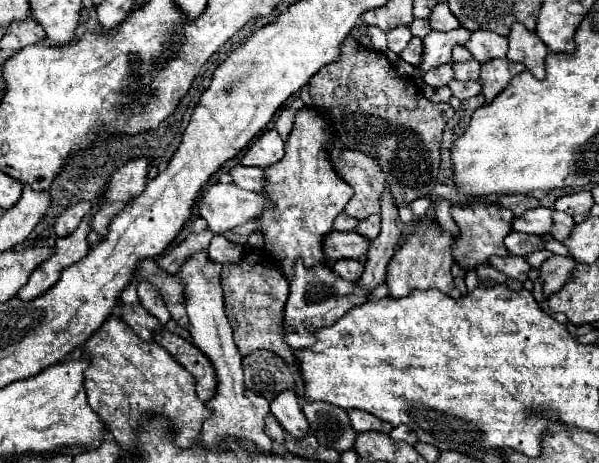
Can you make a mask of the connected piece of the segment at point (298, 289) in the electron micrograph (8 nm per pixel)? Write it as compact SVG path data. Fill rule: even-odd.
M295 262L295 276L289 278L289 298L285 308L285 326L287 326L287 344L293 350L309 348L315 342L313 332L321 326L329 326L337 322L351 308L361 306L369 300L369 292L361 288L357 282L347 282L339 278L331 270L331 266L315 266L315 270L307 270L303 262Z

